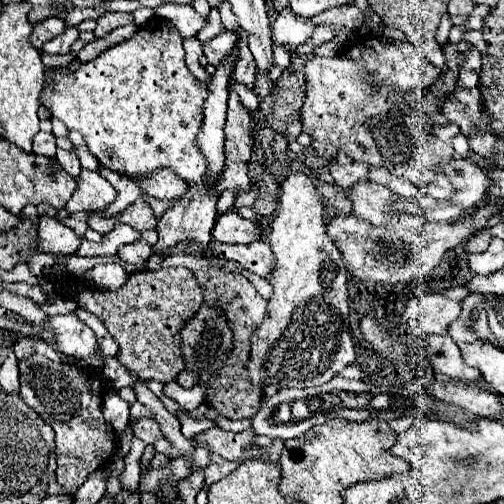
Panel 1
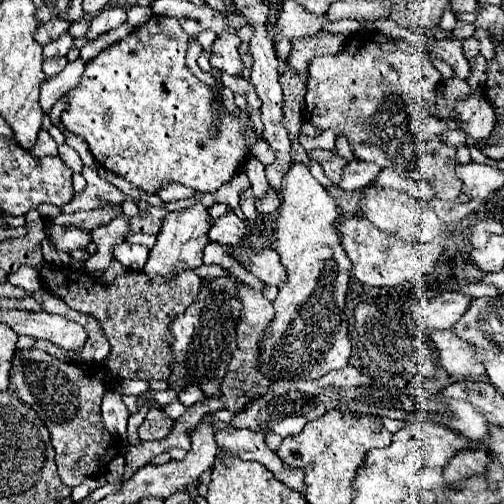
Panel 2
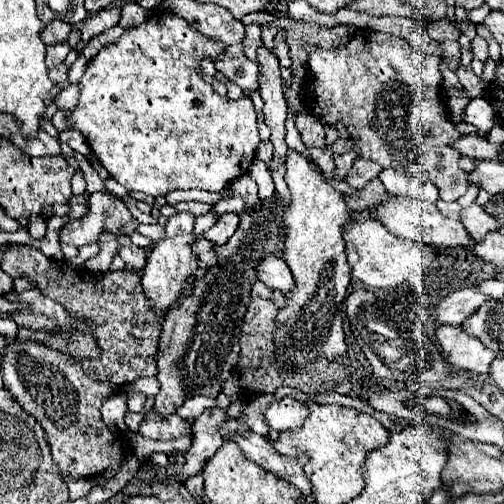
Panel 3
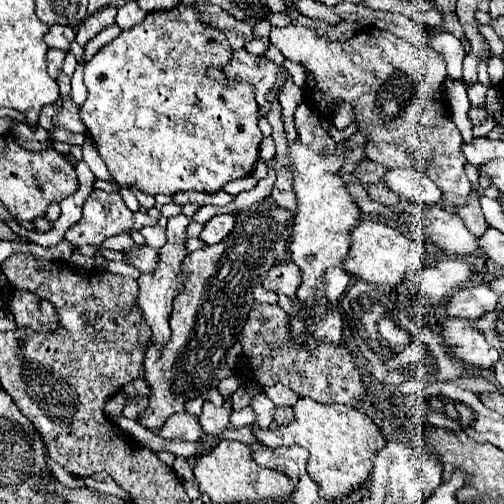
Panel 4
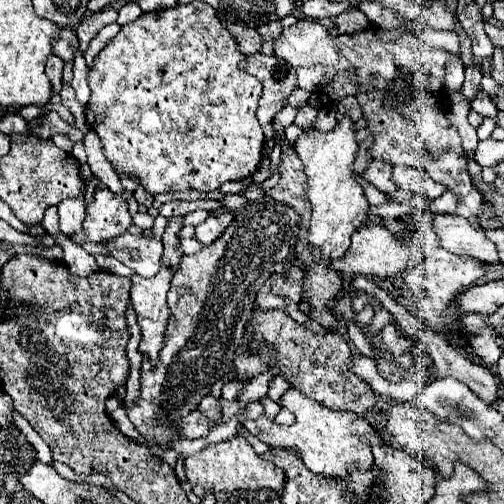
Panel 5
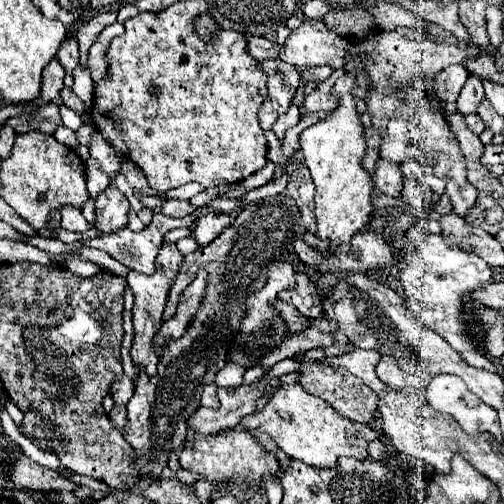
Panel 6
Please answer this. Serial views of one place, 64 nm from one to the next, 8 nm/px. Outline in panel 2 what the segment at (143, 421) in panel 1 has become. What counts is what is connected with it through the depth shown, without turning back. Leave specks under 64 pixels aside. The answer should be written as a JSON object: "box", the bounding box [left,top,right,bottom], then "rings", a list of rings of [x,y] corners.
{"box":[138,410,174,440],"rings":[[[150,410],[138,428],[138,436],[142,440],[162,440],[172,428],[174,428],[174,420],[168,418],[166,412]]]}

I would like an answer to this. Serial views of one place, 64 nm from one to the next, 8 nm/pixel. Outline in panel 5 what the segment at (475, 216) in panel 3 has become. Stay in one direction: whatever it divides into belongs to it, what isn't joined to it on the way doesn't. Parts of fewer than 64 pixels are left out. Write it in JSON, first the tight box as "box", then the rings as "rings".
{"box":[456,188,482,228],"rings":[[[474,188],[468,196],[462,196],[462,198],[460,198],[458,208],[456,208],[456,214],[468,218],[474,228],[480,228],[480,224],[478,224],[478,218],[480,218],[480,204],[482,204],[482,196],[480,196],[480,192]]]}

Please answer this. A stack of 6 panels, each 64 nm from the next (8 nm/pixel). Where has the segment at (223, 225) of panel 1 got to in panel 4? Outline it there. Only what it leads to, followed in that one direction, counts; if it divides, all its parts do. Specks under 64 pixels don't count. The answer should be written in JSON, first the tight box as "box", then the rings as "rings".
{"box":[200,214,236,244],"rings":[[[222,214],[222,216],[214,216],[210,222],[206,222],[200,238],[206,244],[216,244],[220,240],[224,240],[224,236],[228,236],[228,232],[232,232],[236,222],[234,214]]]}

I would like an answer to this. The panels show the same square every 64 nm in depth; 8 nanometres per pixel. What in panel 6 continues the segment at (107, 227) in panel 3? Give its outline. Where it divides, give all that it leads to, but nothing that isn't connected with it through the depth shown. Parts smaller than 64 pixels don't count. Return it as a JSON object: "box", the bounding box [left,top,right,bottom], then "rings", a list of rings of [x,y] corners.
{"box":[94,188,130,234],"rings":[[[106,188],[96,198],[96,220],[94,228],[100,234],[110,234],[128,224],[130,204],[118,188]]]}

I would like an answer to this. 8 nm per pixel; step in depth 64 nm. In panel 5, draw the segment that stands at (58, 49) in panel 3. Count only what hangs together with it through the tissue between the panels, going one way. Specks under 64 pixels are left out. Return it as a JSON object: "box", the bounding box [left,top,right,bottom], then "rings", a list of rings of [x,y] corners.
{"box":[46,54,64,92],"rings":[[[56,54],[48,56],[48,60],[46,60],[46,74],[48,74],[50,82],[52,82],[54,92],[60,92],[60,88],[62,88],[62,66],[64,66],[64,62],[60,62],[60,58]]]}

